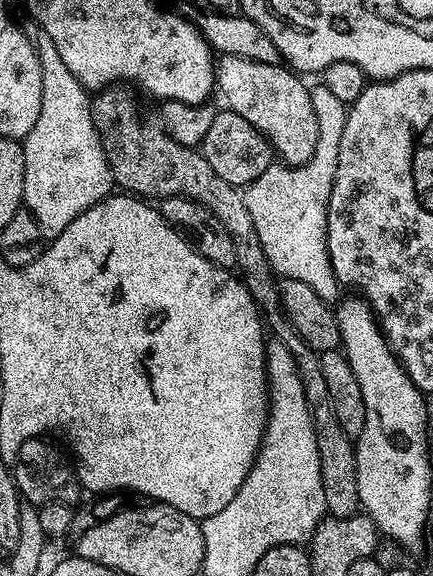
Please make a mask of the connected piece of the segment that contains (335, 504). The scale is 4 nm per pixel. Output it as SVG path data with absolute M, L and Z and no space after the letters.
M111 85L102 88L90 99L92 121L107 155L113 182L123 192L149 197L151 200L155 199L154 201L179 195L203 203L220 221L220 225L228 229L232 237L232 249L236 249L234 267L240 272L248 293L252 293L259 312L264 316L265 326L274 330L273 338L283 343L298 363L300 381L304 385L307 407L311 413L312 429L315 431L326 515L359 514L355 440L347 437L344 429L340 429L340 421L336 421L336 412L332 410L332 396L328 394L324 373L320 373L319 352L313 351L305 343L284 313L278 282L264 253L264 245L260 245L256 225L252 225L252 213L248 213L245 194L239 188L228 185L224 177L216 174L212 165L208 165L208 161L202 156L201 150L180 145L180 141L172 141L158 117L157 110L153 106L150 108L138 103L137 97L139 98L133 86Z

